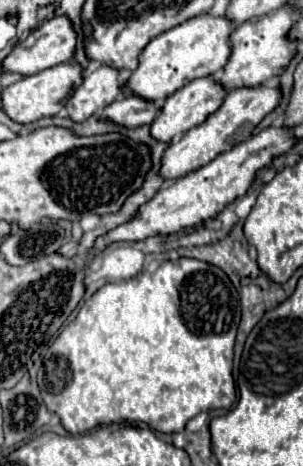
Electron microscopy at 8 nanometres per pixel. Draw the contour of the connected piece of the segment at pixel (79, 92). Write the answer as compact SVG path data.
M91 61L83 69L82 85L70 95L64 109L74 123L82 123L92 115L98 115L106 105L110 105L120 93L122 83L118 81L120 71Z

